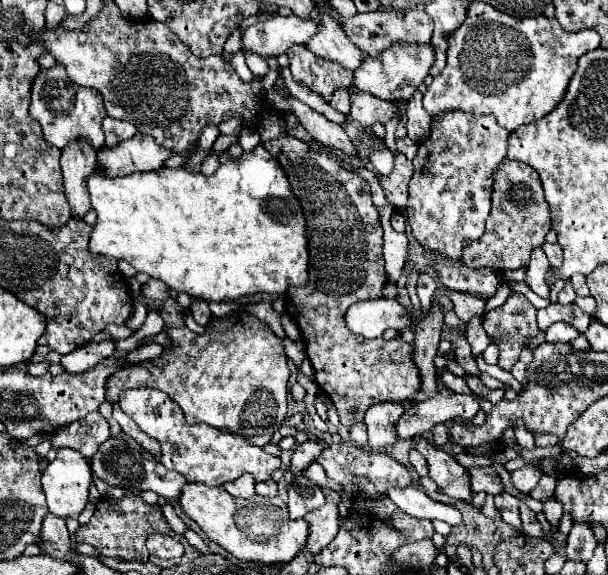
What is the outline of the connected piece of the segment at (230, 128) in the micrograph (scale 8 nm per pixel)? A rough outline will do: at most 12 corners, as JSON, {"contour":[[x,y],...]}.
{"contour":[[230,118],[218,125],[221,134],[237,135],[242,124]]}

